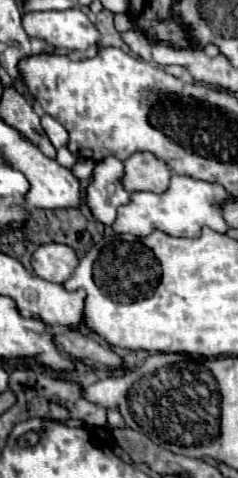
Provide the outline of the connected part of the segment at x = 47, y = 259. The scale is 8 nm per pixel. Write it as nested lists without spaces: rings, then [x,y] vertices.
[[[56,242],[42,244],[32,256],[34,274],[38,274],[48,282],[64,284],[72,276],[76,266],[78,266],[78,256],[74,248],[66,244],[56,244]]]

